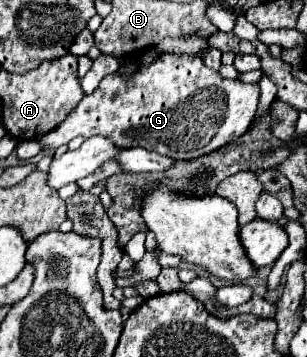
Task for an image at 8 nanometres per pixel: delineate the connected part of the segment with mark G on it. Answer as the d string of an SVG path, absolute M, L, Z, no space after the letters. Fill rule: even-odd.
M162 53L150 65L142 65L130 77L112 73L106 75L92 95L84 95L78 107L50 133L38 137L42 151L54 151L60 145L66 145L76 135L84 139L90 135L104 135L114 141L116 147L144 147L156 151L170 159L196 159L210 151L220 149L222 145L238 139L252 123L260 103L258 83L242 83L234 79L220 79L218 71L206 67L198 55L176 55Z

